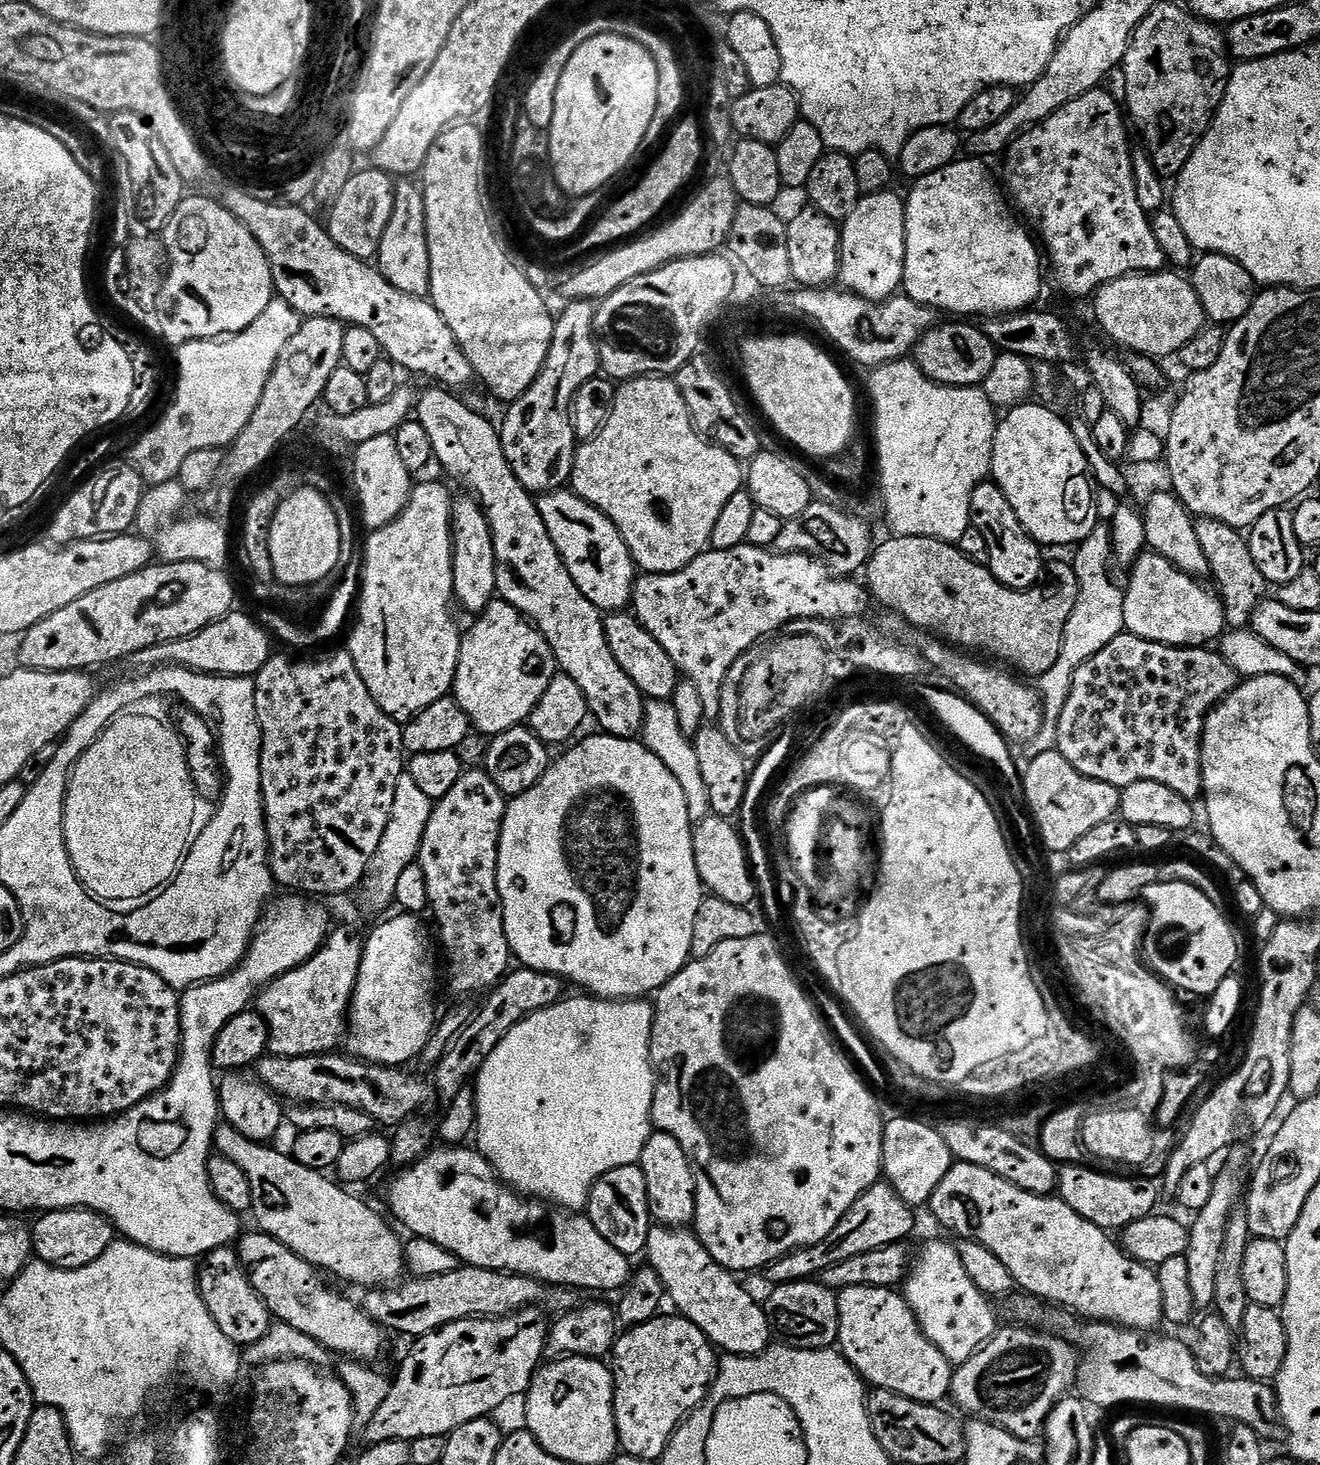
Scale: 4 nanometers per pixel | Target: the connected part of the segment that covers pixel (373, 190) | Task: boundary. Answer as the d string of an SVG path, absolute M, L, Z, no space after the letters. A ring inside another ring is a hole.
M369 166L365 172L364 169L357 170L327 213L326 227L330 238L334 238L346 254L354 254L359 260L375 261L380 255L382 234L386 234L390 214L394 214L395 193L396 184L387 172L375 166Z

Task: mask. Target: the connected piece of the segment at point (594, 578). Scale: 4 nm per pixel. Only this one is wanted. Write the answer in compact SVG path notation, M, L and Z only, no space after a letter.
M571 490L543 493L536 505L550 538L554 538L554 546L558 546L558 554L562 554L566 570L570 570L570 578L578 582L578 590L582 590L601 613L627 609L636 589L638 569L614 522Z

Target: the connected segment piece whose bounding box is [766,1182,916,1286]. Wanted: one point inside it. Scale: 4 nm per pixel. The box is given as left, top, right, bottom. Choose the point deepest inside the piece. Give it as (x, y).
(881, 1217)

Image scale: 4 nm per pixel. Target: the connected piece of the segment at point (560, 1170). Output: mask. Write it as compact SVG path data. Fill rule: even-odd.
M579 994L571 1000L565 998L559 1004L552 1004L548 1008L538 1010L534 1014L530 1014L522 1022L518 1022L510 1030L510 1034L506 1038L502 1038L502 1042L498 1042L498 1046L494 1046L494 1054L490 1054L490 1058L486 1058L482 1069L482 1077L484 1076L484 1096L482 1092L482 1106L476 1109L476 1119L478 1121L478 1140L480 1136L480 1144L478 1143L478 1151L492 1164L492 1168L496 1171L497 1176L508 1185L509 1188L516 1189L517 1192L537 1200L551 1202L553 1205L559 1206L565 1210L580 1210L587 1205L588 1195L592 1189L592 1184L601 1176L610 1170L614 1170L618 1166L630 1166L631 1164L640 1163L640 1155L646 1146L648 1137L654 1131L652 1119L652 1099L656 1093L656 1070L652 1067L652 1052L650 1051L650 1042L652 1041L652 1013L653 1005L647 999L641 998L638 1000L601 1000L593 998L588 994Z

